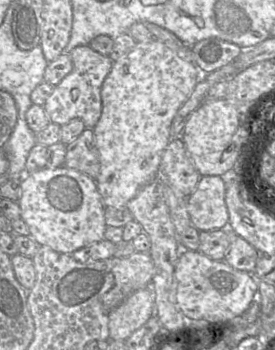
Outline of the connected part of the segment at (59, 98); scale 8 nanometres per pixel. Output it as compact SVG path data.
M89 45L77 46L69 55L73 62L73 69L54 86L53 92L45 101L43 108L54 124L62 126L70 120L78 118L84 122L86 128L93 129L102 113L101 87L113 62L109 56L96 52Z

